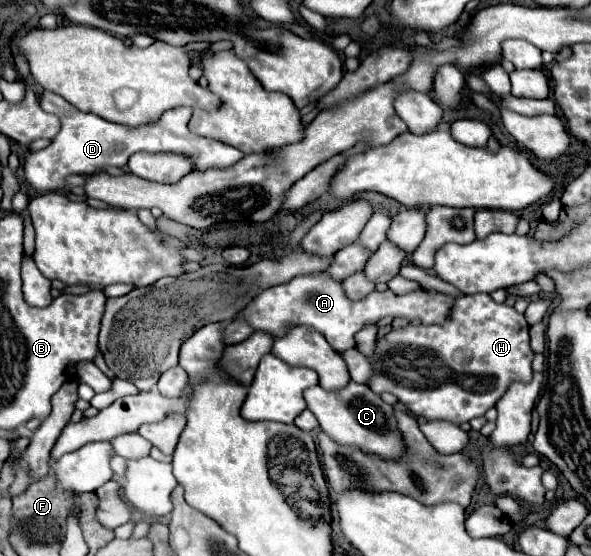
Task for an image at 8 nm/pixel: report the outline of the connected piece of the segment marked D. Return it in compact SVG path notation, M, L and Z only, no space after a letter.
M45 90L41 94L41 108L45 112L59 116L59 120L63 124L59 134L51 140L51 144L47 148L43 148L39 152L27 150L27 154L25 154L27 182L35 190L41 190L41 192L63 190L67 178L75 176L75 174L91 176L91 174L103 172L107 166L125 168L131 154L135 154L139 150L145 150L145 152L183 152L185 156L195 158L195 170L213 168L213 166L227 168L245 156L243 152L239 152L233 146L191 134L187 128L187 122L189 122L187 106L167 110L161 114L159 120L143 124L139 128L115 124L115 122L109 122L97 114L89 114L89 112L85 114L85 112L77 110L75 106L71 106L65 98L61 98L55 92L49 92L49 90Z

